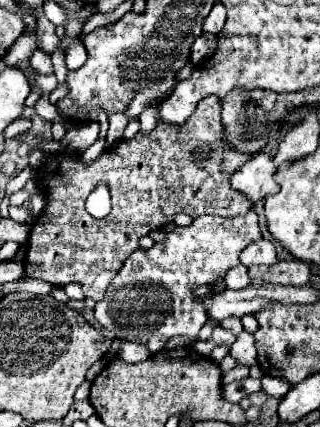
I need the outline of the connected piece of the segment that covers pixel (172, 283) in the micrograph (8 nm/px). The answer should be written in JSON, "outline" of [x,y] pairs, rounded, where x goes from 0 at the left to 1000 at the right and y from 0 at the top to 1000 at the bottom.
{"outline":[[[781,492],[763,506],[688,511],[625,506],[581,534],[544,534],[506,567],[469,585],[425,585],[356,656],[338,665],[325,698],[294,717],[294,745],[369,796],[450,806],[475,829],[513,820],[538,787],[581,782],[619,792],[631,759],[650,749],[638,721],[613,707],[606,679],[700,651],[719,628],[750,618],[750,590],[813,562],[806,501]]]}

